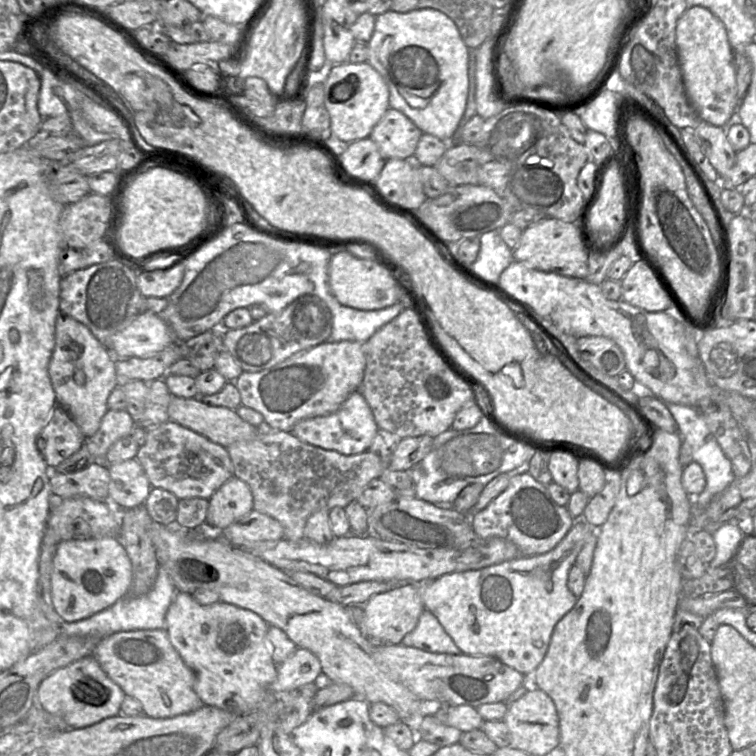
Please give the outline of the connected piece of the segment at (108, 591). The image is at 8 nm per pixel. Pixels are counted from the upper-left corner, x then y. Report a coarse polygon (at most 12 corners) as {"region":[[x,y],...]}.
{"region":[[117,536],[60,541],[51,598],[63,622],[128,594]]}

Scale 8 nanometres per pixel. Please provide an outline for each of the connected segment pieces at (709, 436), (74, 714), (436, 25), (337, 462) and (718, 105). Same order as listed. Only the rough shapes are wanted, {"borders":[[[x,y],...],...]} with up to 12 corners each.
{"borders":[[[665,405],[693,461],[705,473],[705,488],[691,496],[704,510],[736,477],[696,408]],[[89,655],[43,679],[36,704],[78,729],[121,714]],[[444,13],[375,16],[389,106],[454,143],[469,48]],[[282,430],[226,449],[253,510],[305,537],[388,463]],[[688,7],[676,24],[687,98],[700,119],[735,121],[740,99],[722,21]]]}

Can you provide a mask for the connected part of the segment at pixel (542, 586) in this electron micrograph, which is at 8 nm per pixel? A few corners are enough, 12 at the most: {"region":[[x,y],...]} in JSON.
{"region":[[593,531],[545,554],[445,574],[423,605],[463,654],[526,676],[578,600]]}

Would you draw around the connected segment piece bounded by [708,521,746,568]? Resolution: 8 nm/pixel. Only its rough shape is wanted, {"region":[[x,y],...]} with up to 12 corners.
{"region":[[733,521],[711,532],[716,556],[708,566],[726,566],[746,535]]}

